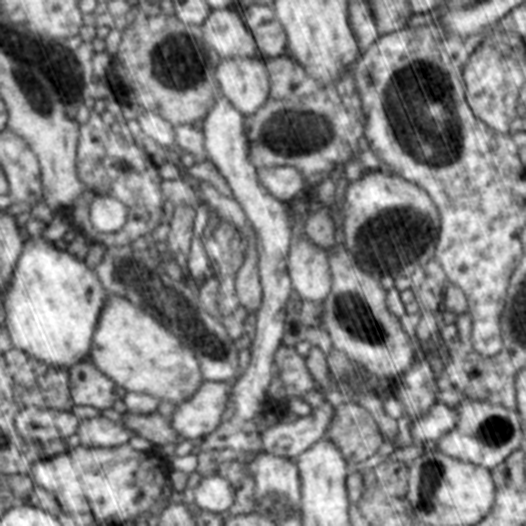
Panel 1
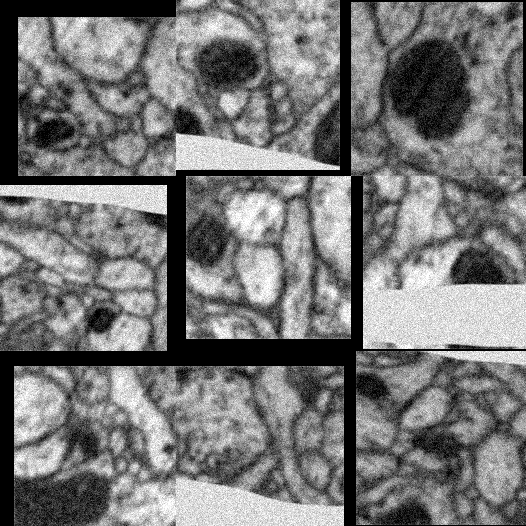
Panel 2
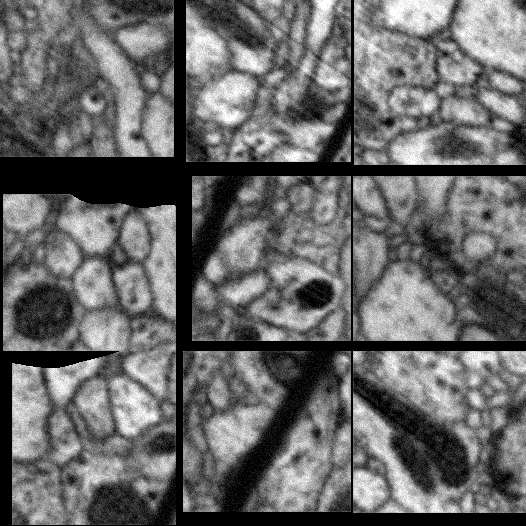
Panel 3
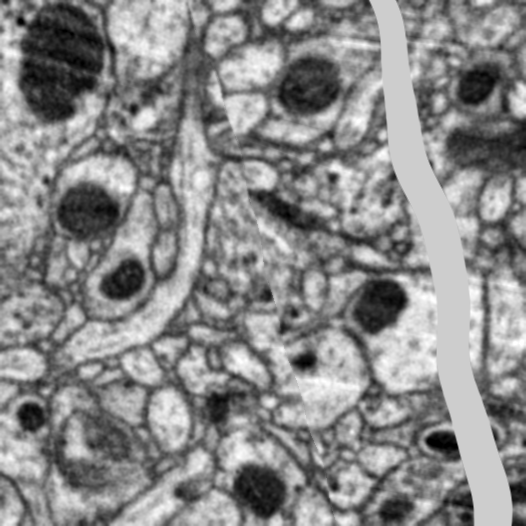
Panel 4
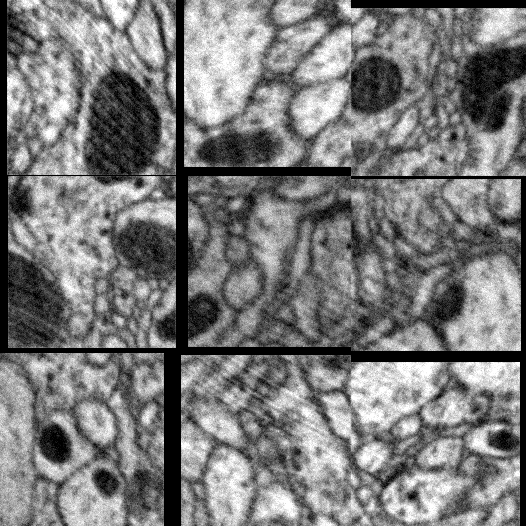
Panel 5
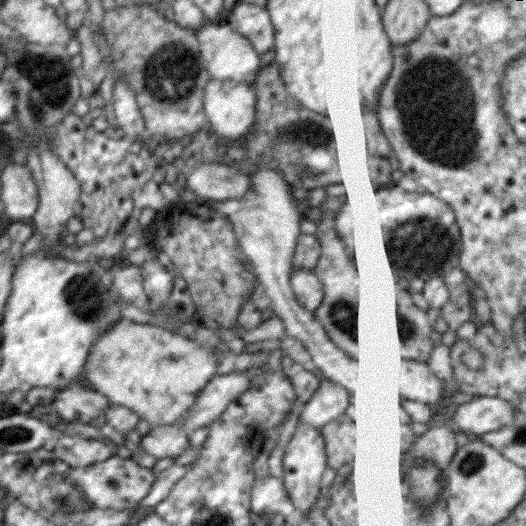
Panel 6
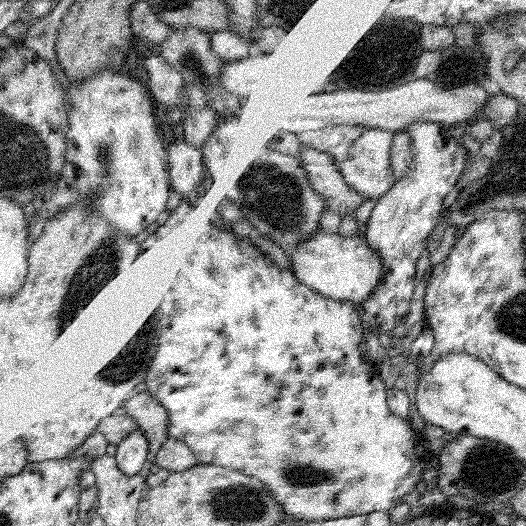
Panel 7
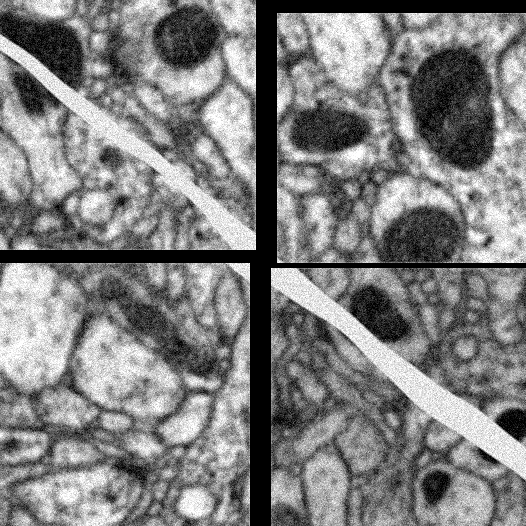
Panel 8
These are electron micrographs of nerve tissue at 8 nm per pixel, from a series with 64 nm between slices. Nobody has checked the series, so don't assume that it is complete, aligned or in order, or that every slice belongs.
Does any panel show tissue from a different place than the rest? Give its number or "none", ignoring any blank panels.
7

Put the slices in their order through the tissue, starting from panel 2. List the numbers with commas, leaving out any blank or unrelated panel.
2, 4, 6, 5, 8, 1, 3

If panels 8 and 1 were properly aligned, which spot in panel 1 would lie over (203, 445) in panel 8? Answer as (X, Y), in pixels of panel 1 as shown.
(223, 437)

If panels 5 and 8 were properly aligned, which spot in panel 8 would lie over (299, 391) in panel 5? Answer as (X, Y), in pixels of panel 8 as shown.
(238, 387)

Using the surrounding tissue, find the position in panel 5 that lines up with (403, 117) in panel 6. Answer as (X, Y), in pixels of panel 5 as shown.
(152, 141)

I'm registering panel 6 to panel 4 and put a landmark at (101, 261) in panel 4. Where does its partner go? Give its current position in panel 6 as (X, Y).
(410, 301)

